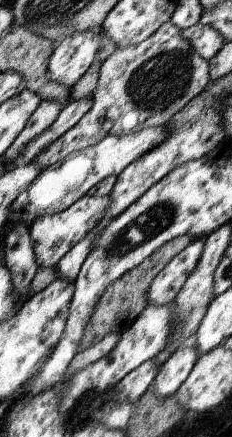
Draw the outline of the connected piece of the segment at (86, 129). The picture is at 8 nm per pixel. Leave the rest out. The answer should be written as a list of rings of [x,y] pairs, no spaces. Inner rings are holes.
[[[172,21],[164,23],[154,35],[136,46],[120,48],[110,55],[100,69],[98,87],[93,95],[92,109],[86,113],[65,135],[58,137],[56,143],[50,143],[44,153],[40,153],[33,163],[48,168],[68,158],[68,155],[93,147],[108,135],[125,135],[148,127],[160,127],[167,123],[186,103],[198,97],[210,83],[210,63],[194,51],[193,44],[184,37],[184,31],[178,29]]]

